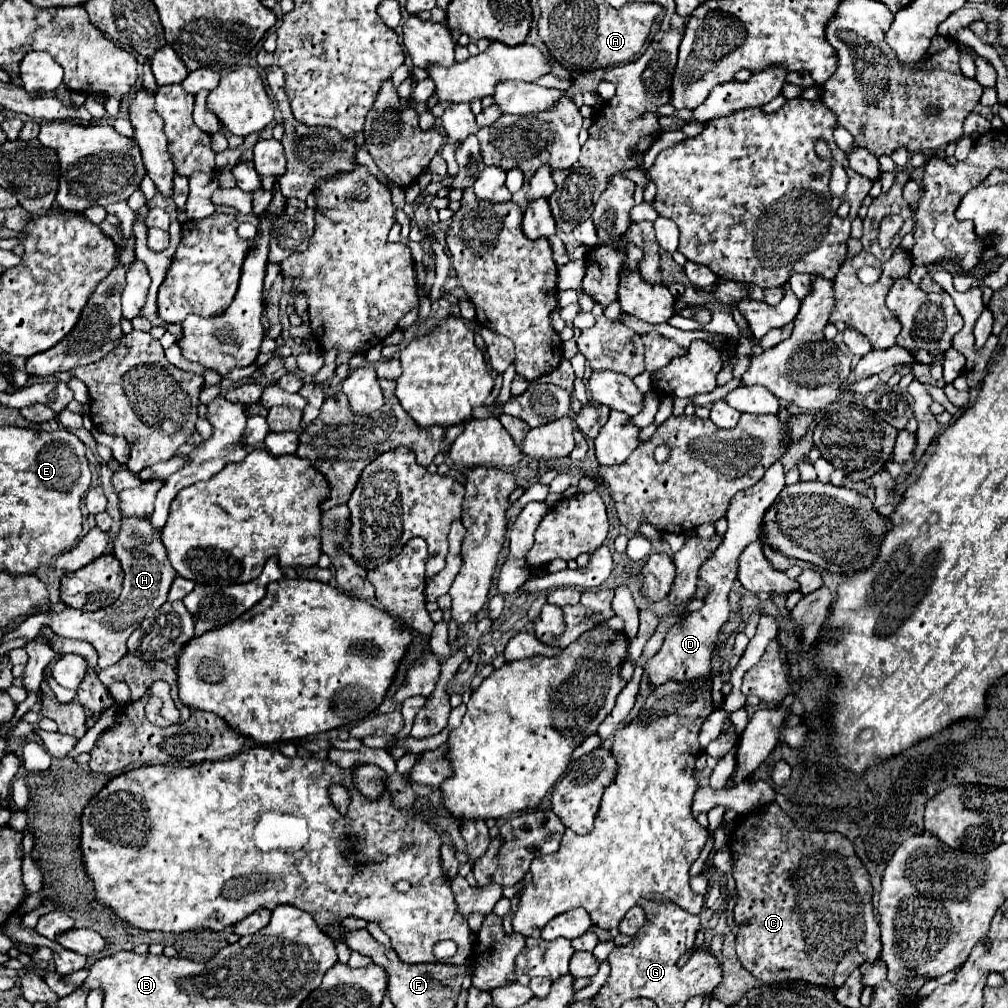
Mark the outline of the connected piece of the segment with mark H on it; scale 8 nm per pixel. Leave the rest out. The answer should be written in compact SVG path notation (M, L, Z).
M122 518L120 532L114 538L114 556L120 560L124 570L124 588L120 598L98 612L82 612L66 608L66 616L54 616L54 630L64 632L62 638L86 640L98 652L98 668L114 666L126 654L128 636L140 626L140 622L152 616L168 596L168 590L176 578L170 566L164 544L160 542L160 530L150 524L150 518Z

